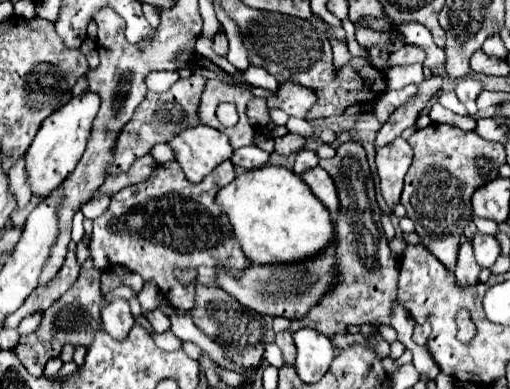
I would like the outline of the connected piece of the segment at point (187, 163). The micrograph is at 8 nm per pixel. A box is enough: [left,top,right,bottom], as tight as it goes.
[167,124,233,182]

